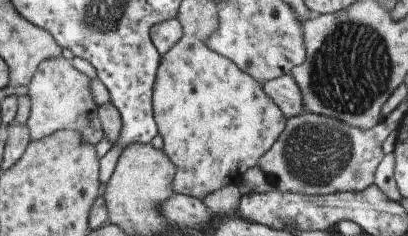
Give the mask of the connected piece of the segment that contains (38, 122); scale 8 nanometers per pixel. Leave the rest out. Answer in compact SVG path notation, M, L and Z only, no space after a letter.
M63 56L40 63L28 84L26 95L31 102L28 120L25 122L30 141L43 139L62 129L70 129L80 133L86 143L95 147L103 138L103 130L98 116L99 106L94 100L90 84L90 78L76 70L71 61Z

